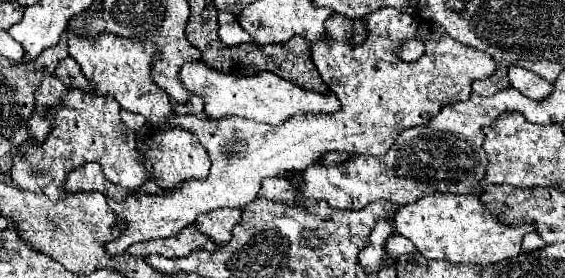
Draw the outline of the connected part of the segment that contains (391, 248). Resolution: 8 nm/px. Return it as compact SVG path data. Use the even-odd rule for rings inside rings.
M394 234L394 236L386 242L386 252L390 252L390 256L398 258L398 256L402 256L402 254L412 254L412 252L416 252L416 248L414 248L414 244L410 244L410 240L402 238L400 234Z

